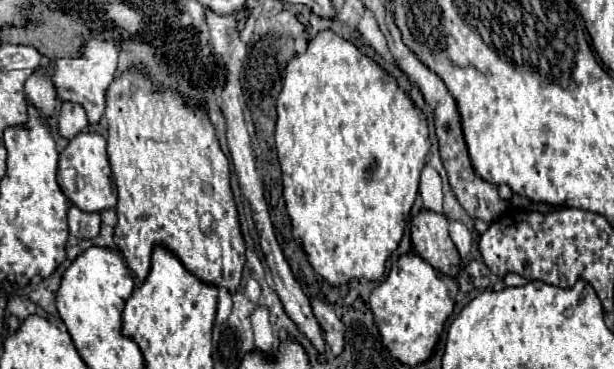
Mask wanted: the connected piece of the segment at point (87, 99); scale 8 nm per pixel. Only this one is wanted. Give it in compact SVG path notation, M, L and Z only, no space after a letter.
M93 37L83 47L83 57L79 59L55 59L51 67L51 81L57 89L57 99L61 101L73 101L81 103L89 125L97 125L105 111L105 91L109 83L115 77L120 49L114 39L104 40L100 37Z

